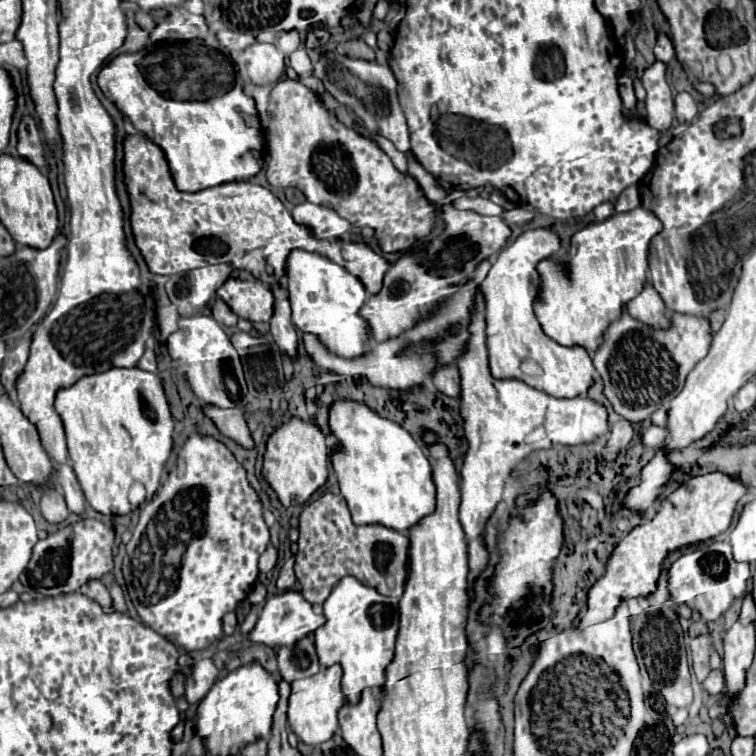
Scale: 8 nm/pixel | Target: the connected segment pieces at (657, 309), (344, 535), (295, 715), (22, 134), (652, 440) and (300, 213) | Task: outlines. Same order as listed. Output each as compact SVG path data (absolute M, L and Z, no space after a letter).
M646 283L644 291L636 295L632 301L628 301L628 313L642 321L644 325L652 329L668 329L670 327L670 317L664 313L664 301L660 295L654 291L650 283Z
M324 493L320 499L306 505L300 515L300 539L294 571L302 583L302 595L314 605L322 605L336 583L346 575L360 579L382 595L400 599L408 579L408 551L410 539L404 533L380 525L356 527L350 519L344 497Z
M332 665L326 669L320 669L312 677L304 677L292 683L292 693L290 693L290 705L288 705L288 723L290 729L308 745L320 745L328 741L336 731L338 731L338 711L346 703L342 689L342 667Z
M24 117L18 127L18 153L36 167L46 167L46 155L38 123L32 117Z
M650 425L642 437L642 443L648 447L658 447L664 437L668 435L668 427L666 425Z
M300 203L292 209L292 217L296 223L308 225L316 237L320 239L336 239L342 237L352 229L352 223L342 219L336 211L330 207L314 205L314 203Z

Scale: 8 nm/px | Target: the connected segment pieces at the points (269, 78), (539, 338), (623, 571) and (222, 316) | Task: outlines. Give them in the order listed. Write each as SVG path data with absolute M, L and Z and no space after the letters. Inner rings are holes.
M254 43L238 55L236 65L244 79L250 79L256 85L274 85L286 69L286 59L274 45Z
M524 231L510 247L500 251L496 263L482 283L482 295L486 301L486 345L492 375L496 379L520 379L532 389L544 391L552 397L572 399L586 395L594 385L594 363L584 347L564 347L550 339L534 313L534 301L538 299L542 287L540 273L536 271L538 263L544 259L558 259L562 261L564 269L568 269L566 261L558 255L560 247L560 239L552 231ZM524 361L538 363L542 373L536 377L526 375L522 371Z
M708 473L702 477L692 477L682 483L672 495L668 495L656 513L646 523L634 527L612 551L604 575L590 587L584 617L578 619L578 629L590 627L594 623L612 619L616 607L626 599L648 597L656 591L662 563L676 549L708 541L730 527L734 507L746 489L722 473Z
M216 297L214 299L214 303L212 303L212 317L218 321L218 323L222 323L222 325L236 325L236 321L238 321L238 317L236 317L236 313L220 299L220 297Z

